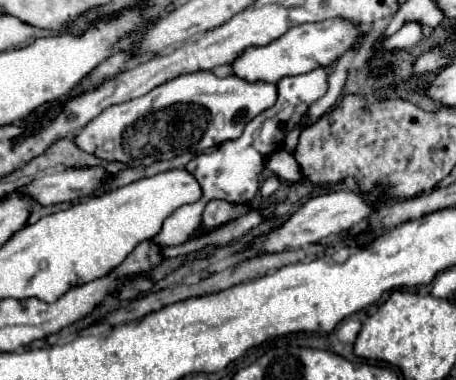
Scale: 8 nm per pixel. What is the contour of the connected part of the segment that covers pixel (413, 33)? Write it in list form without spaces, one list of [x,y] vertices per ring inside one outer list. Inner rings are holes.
[[[407,23],[405,27],[401,27],[393,37],[389,37],[387,41],[381,41],[383,49],[399,49],[399,51],[407,51],[413,49],[419,41],[423,39],[423,31],[419,23]]]

